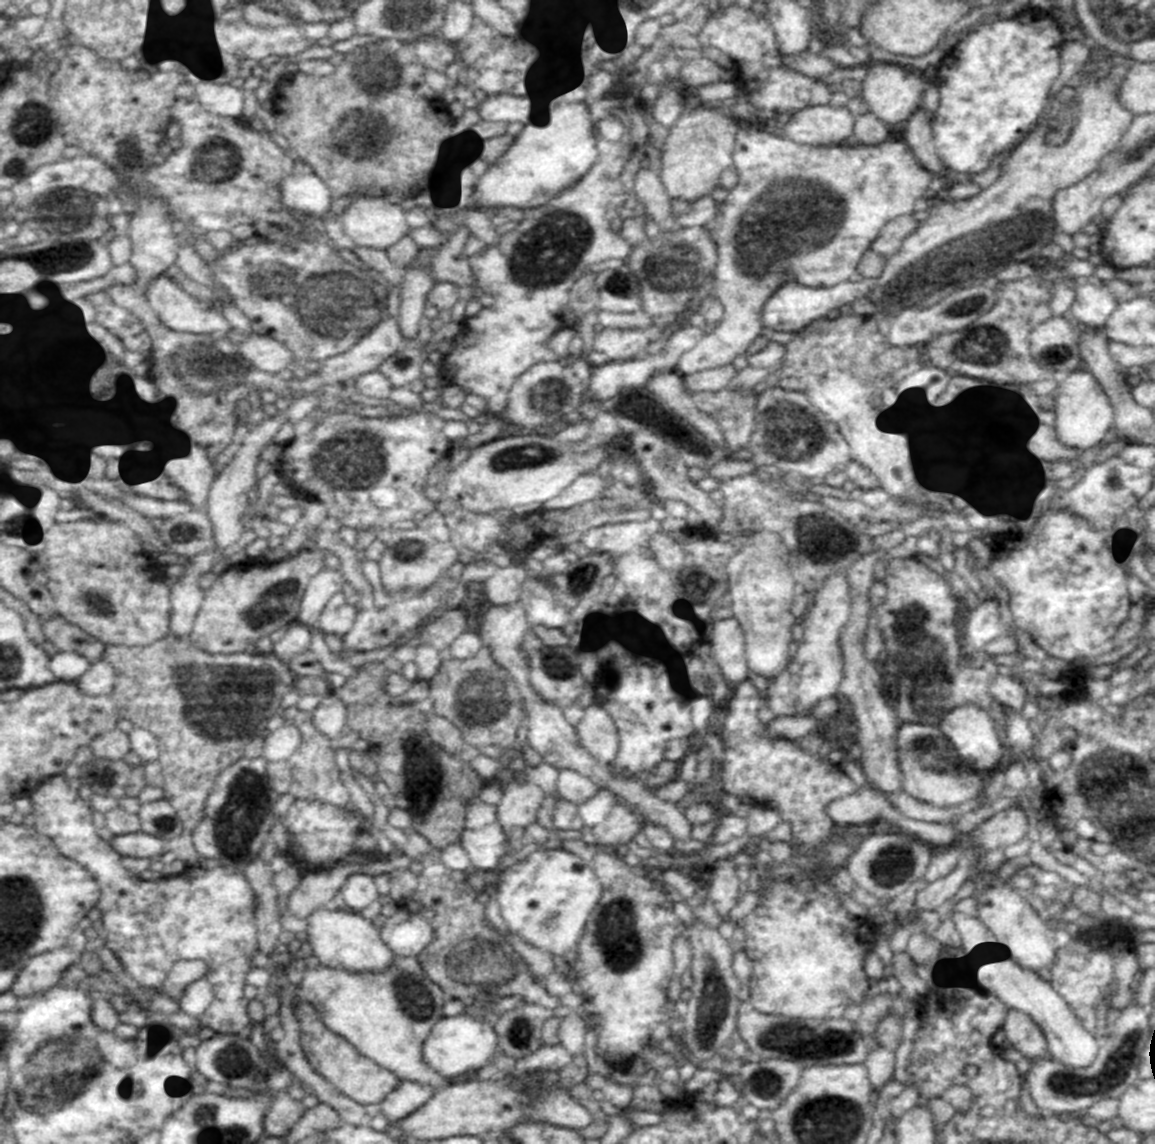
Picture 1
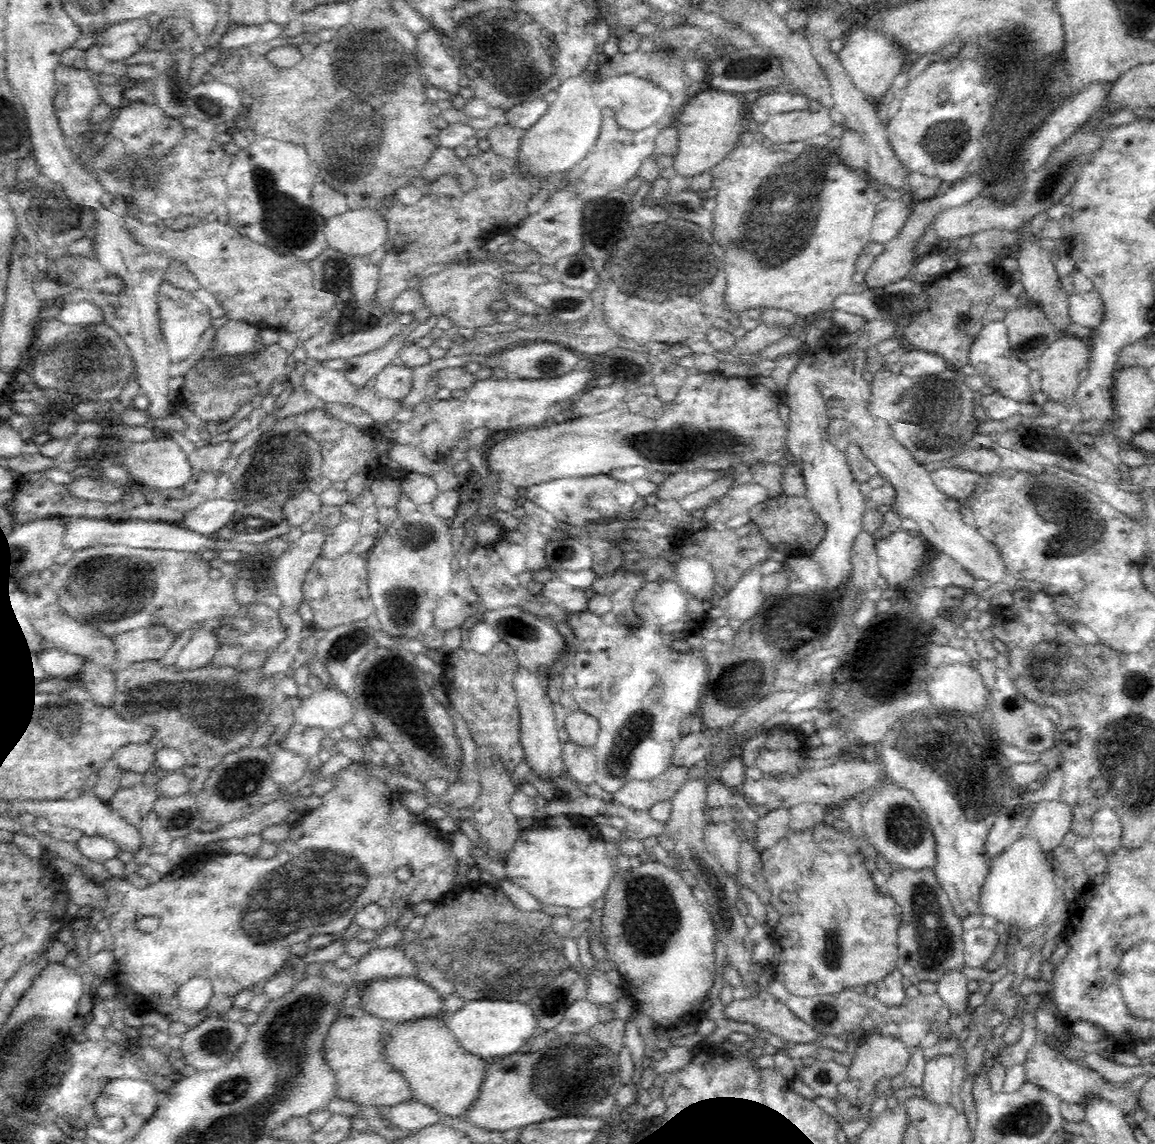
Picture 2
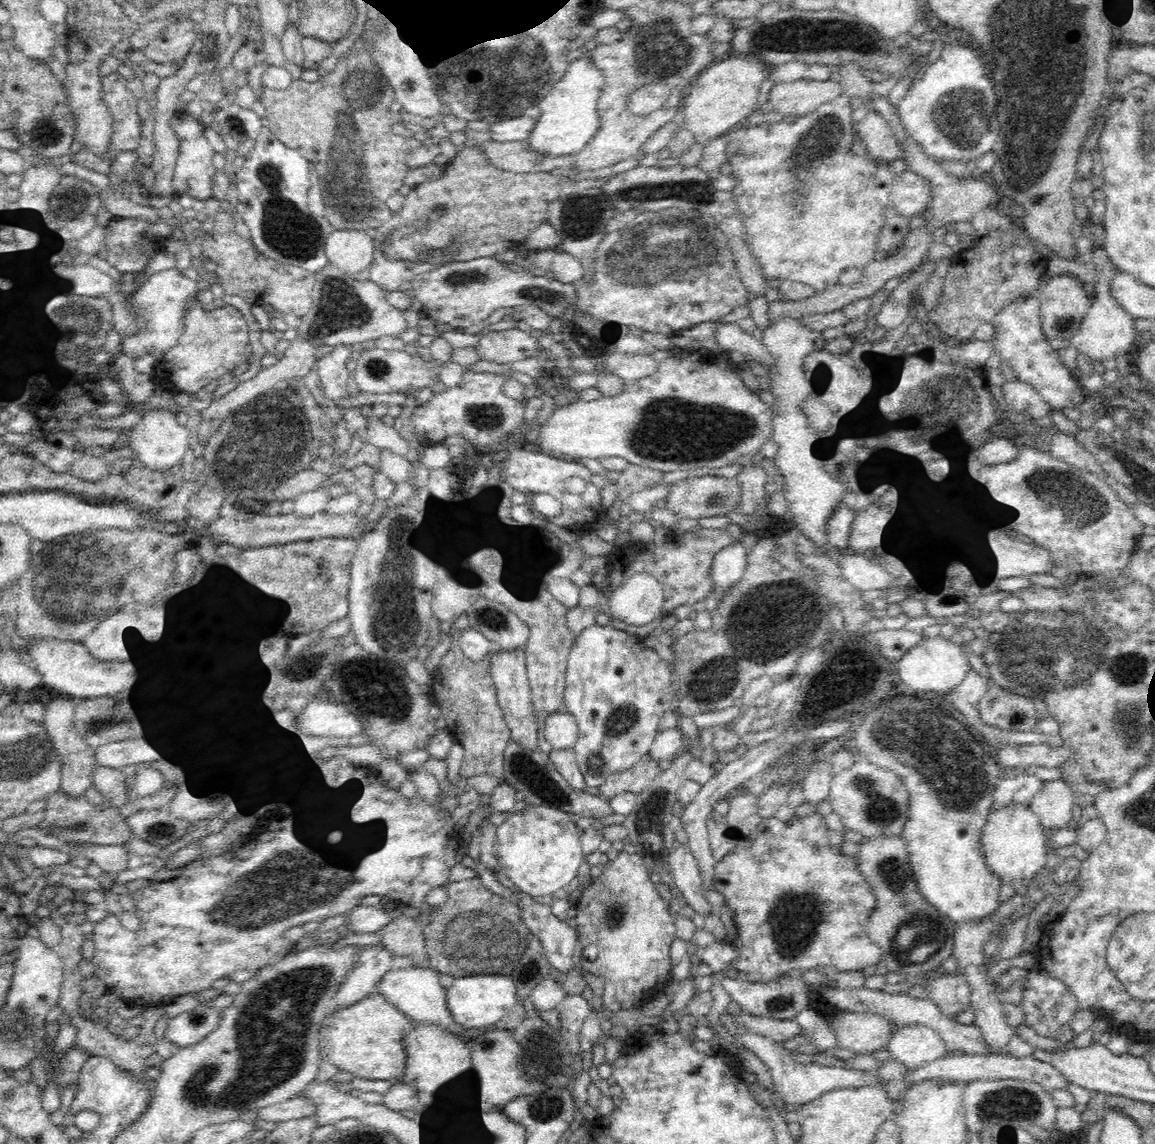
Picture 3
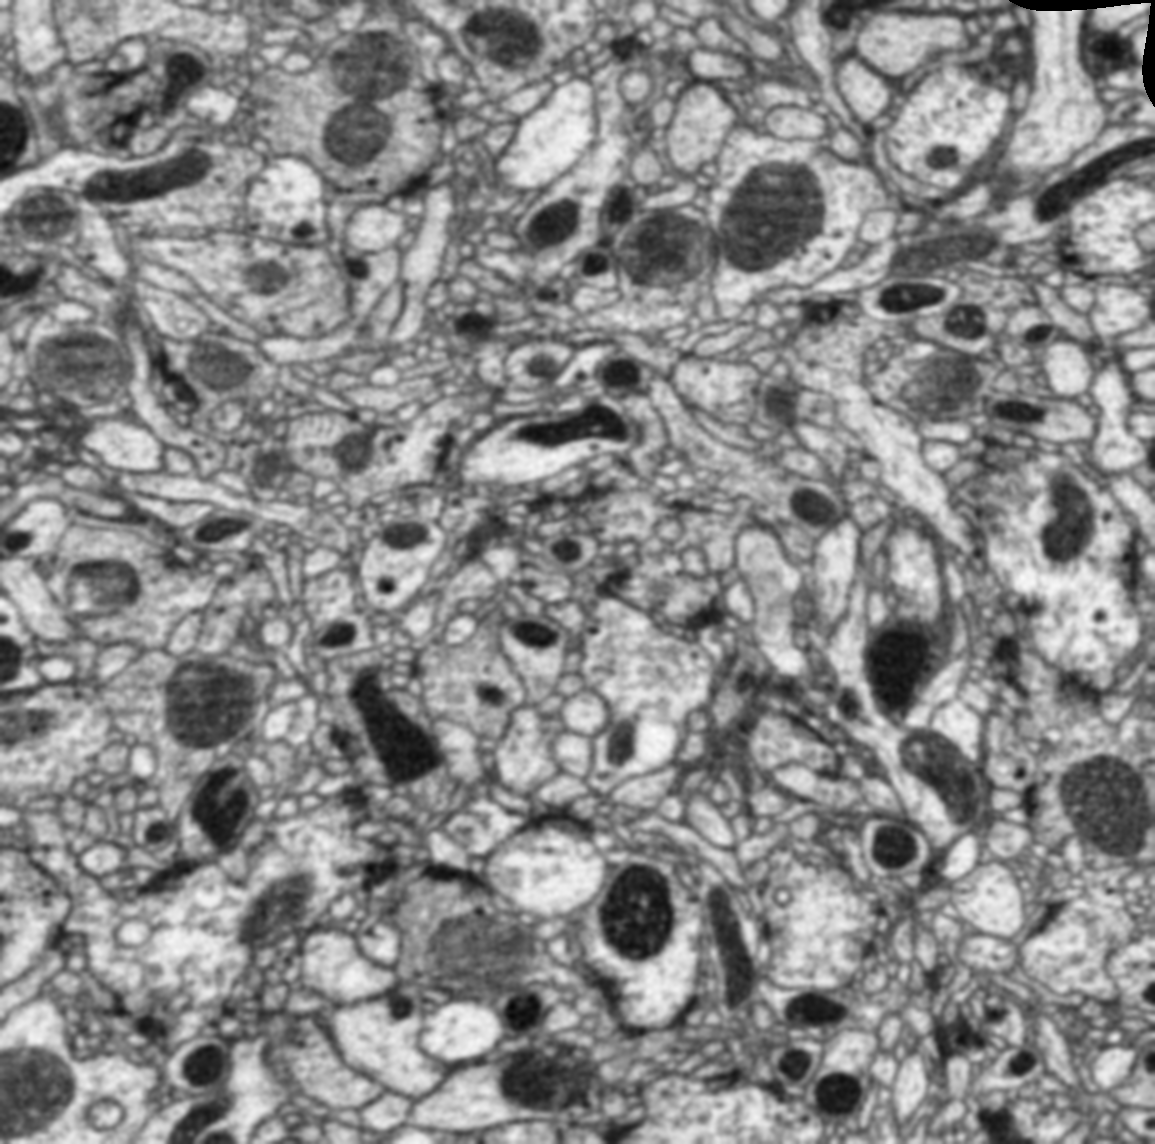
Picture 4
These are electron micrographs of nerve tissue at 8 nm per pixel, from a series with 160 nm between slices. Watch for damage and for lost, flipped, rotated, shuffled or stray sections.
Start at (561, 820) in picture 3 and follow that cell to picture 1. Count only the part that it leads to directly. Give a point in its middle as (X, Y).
(546, 899)

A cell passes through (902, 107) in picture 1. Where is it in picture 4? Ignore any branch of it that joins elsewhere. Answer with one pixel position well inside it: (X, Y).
(867, 94)

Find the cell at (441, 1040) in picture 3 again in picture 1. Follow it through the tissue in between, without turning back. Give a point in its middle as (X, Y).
(386, 1018)

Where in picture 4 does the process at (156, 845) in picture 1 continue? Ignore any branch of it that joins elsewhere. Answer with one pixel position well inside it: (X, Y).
(101, 859)

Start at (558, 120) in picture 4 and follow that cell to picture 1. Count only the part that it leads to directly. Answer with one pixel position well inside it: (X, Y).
(557, 148)

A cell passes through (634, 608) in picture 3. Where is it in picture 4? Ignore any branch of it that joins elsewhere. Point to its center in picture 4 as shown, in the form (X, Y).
(648, 677)

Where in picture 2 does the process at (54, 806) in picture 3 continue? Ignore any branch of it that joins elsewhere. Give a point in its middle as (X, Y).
(133, 804)

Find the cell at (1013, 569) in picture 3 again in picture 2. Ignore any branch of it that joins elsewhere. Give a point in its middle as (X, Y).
(831, 376)

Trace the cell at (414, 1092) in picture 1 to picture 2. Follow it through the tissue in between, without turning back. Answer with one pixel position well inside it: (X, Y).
(409, 1116)

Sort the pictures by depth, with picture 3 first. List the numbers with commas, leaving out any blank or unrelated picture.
3, 2, 4, 1

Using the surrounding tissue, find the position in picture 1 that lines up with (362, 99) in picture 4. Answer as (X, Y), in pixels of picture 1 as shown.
(365, 101)

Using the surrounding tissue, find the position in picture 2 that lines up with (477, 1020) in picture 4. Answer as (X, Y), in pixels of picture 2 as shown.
(511, 1027)

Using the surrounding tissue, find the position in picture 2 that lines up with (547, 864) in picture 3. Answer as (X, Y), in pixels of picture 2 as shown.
(568, 864)

